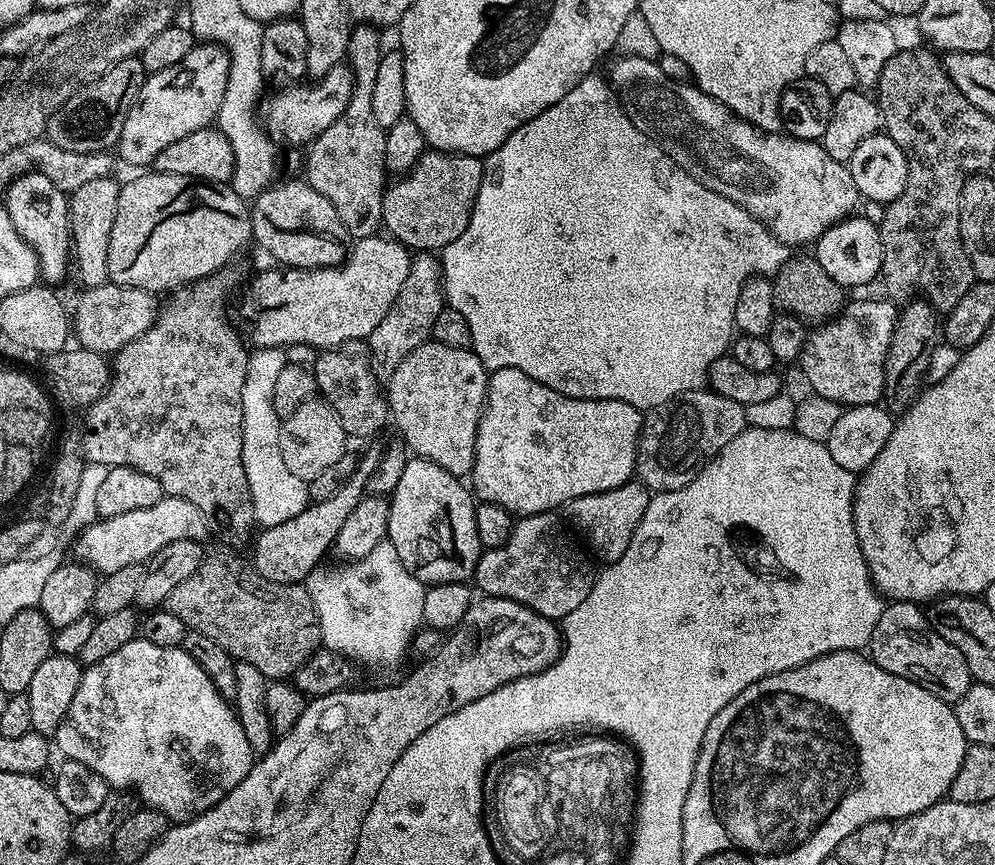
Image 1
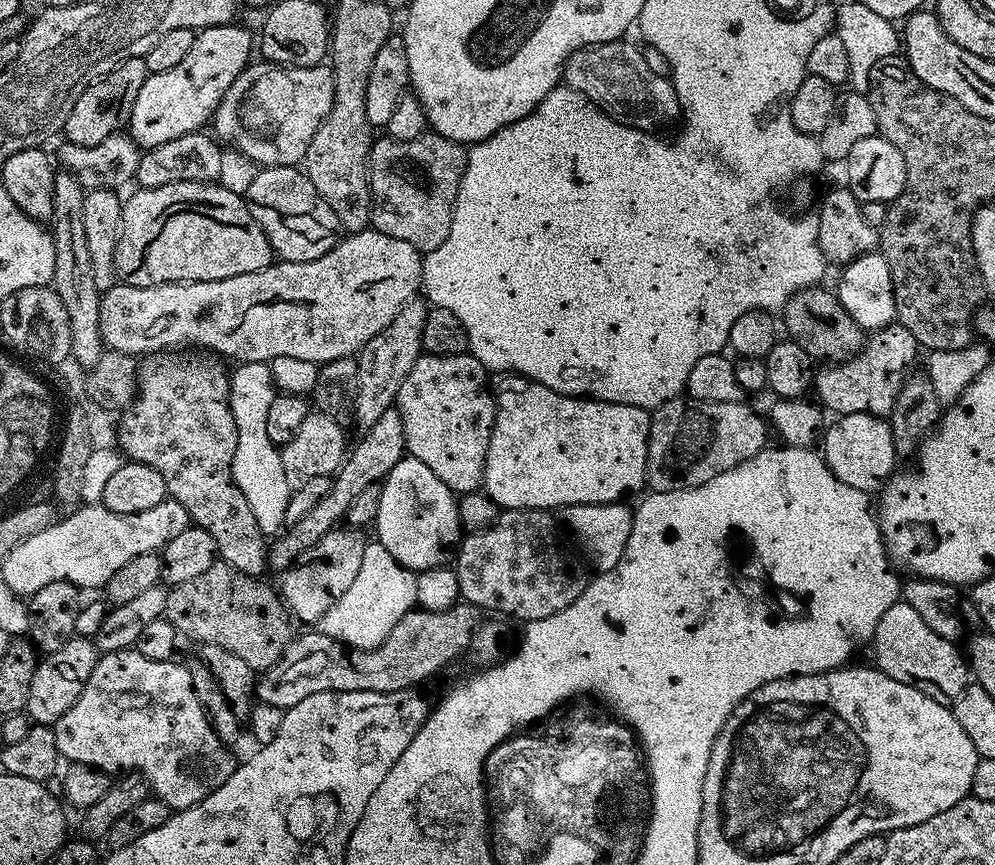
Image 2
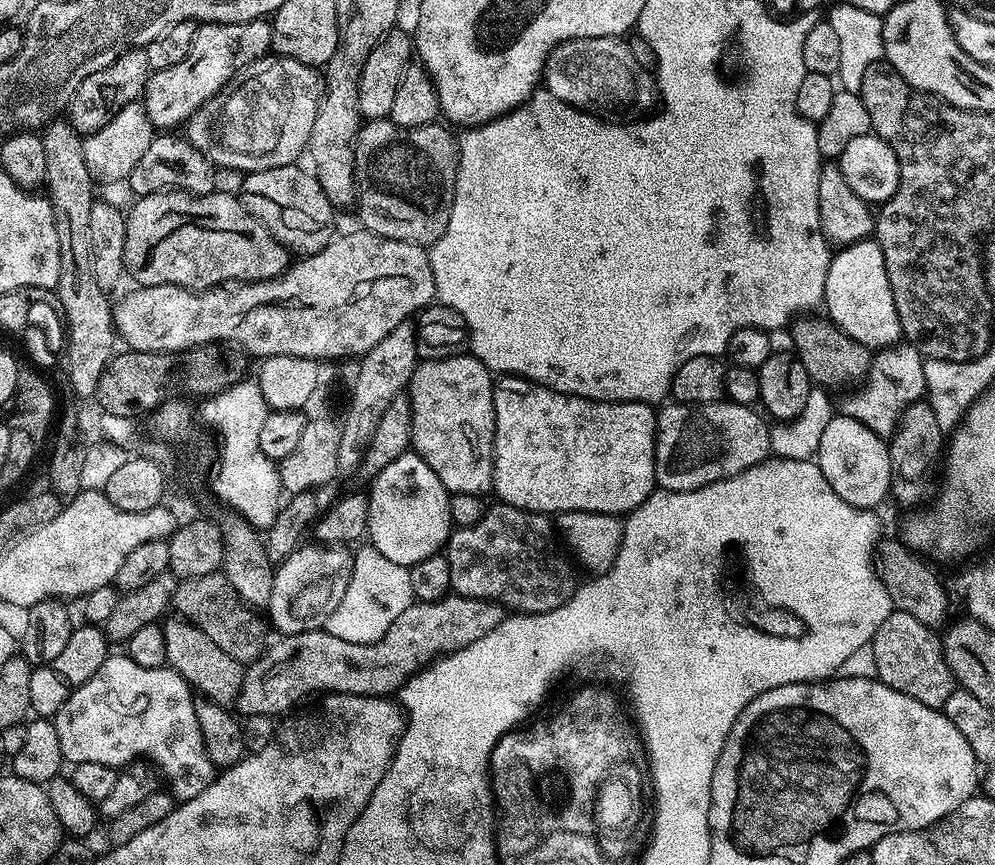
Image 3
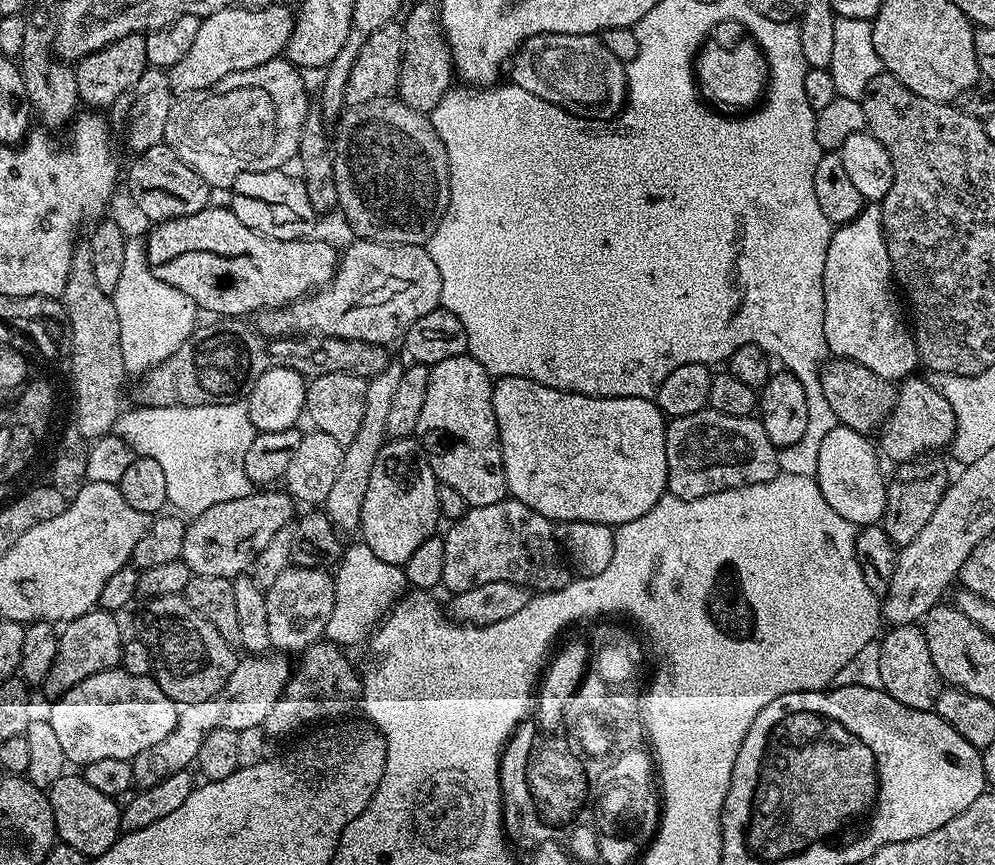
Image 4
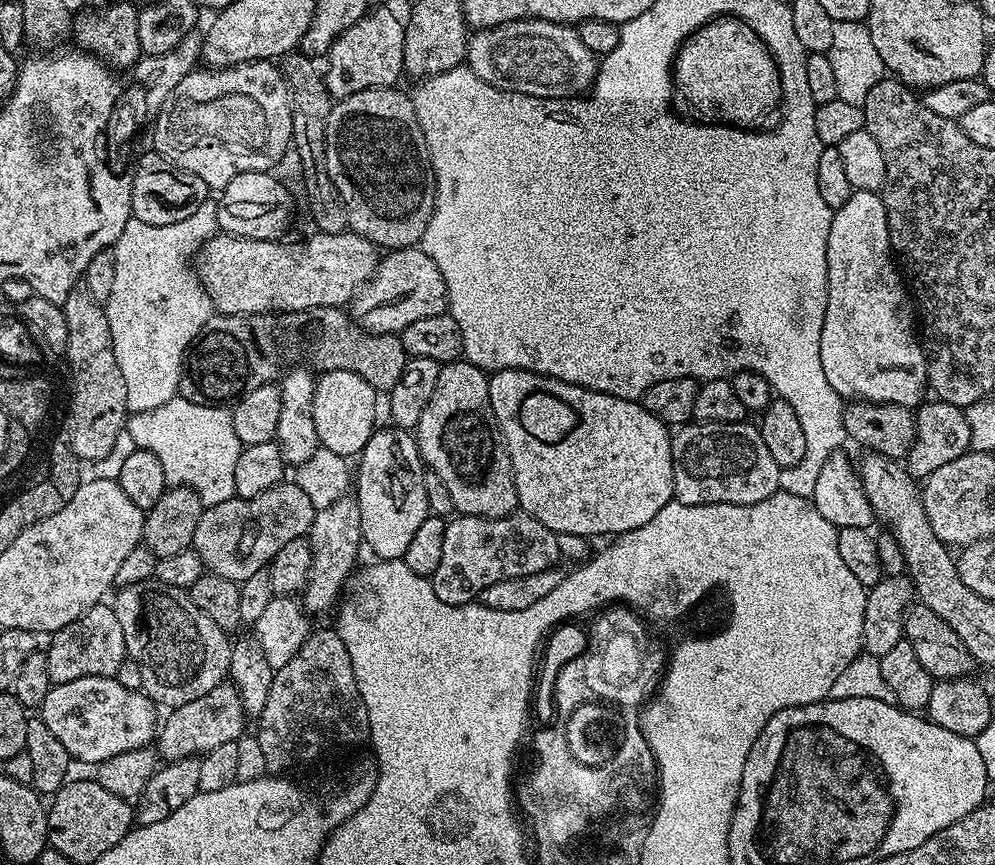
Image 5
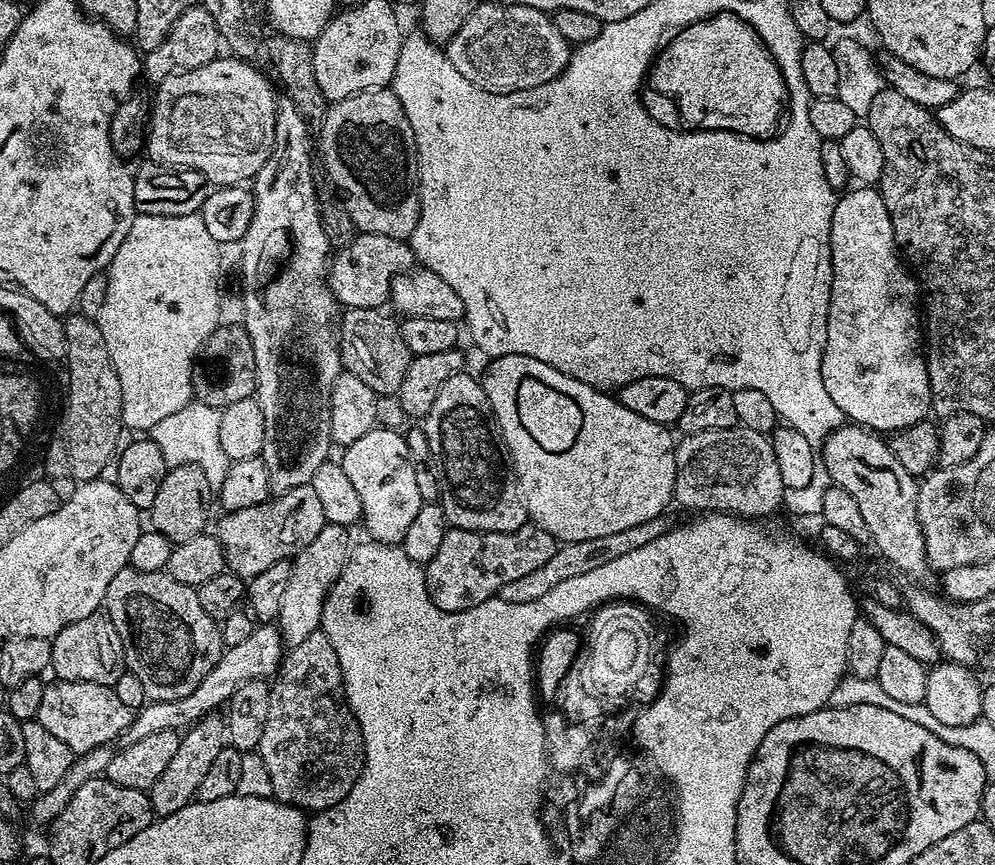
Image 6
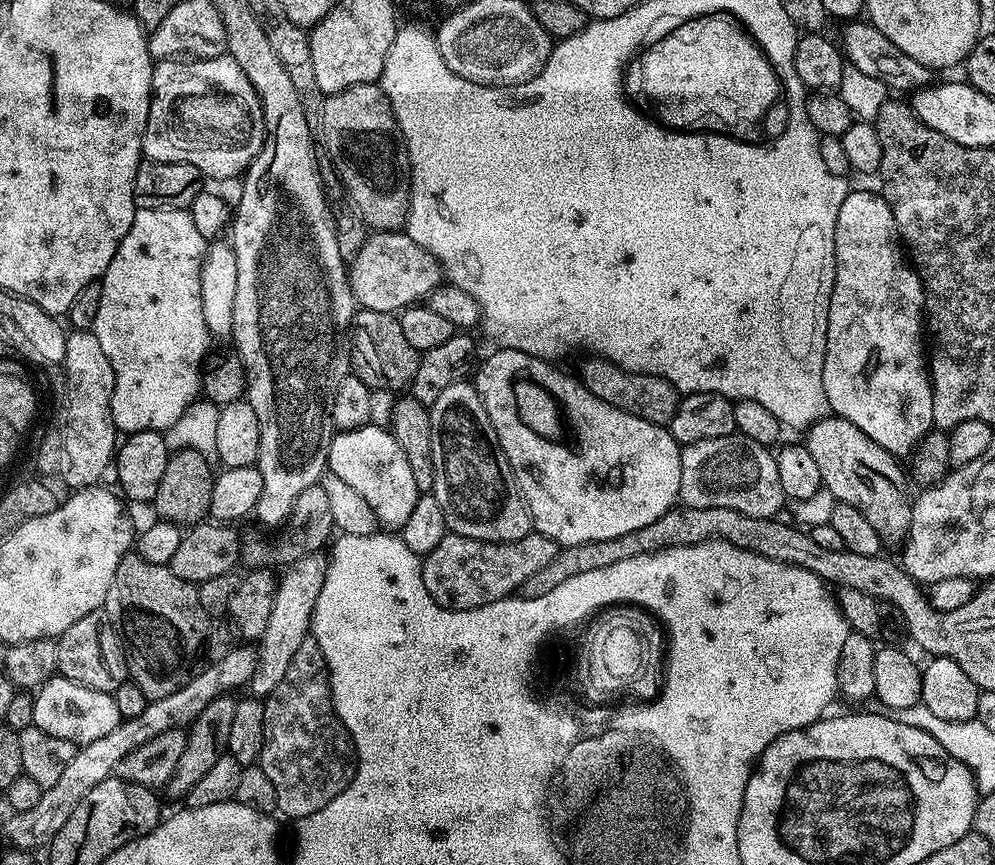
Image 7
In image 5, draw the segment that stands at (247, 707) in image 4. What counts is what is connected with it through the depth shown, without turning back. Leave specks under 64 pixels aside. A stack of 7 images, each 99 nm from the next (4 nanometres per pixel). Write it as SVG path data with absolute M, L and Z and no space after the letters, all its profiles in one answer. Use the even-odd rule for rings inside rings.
M230 682L220 684L214 690L210 690L210 694L202 694L202 698L194 698L194 702L186 702L186 706L171 709L167 715L165 720L163 717L158 728L158 756L164 762L181 760L187 756L199 757L203 753L214 750L214 746L222 746L222 742L236 742L246 732L246 728L244 728L246 717L242 710L240 695Z

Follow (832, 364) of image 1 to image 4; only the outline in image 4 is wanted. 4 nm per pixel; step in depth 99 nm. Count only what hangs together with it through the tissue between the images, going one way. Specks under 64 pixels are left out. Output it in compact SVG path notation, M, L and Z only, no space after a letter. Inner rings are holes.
M913 374L898 384L896 405L891 414L886 417L879 429L878 448L885 457L893 460L893 465L899 466L915 461L926 454L935 453L935 448L947 449L956 433L954 410L950 410L950 402L934 390L931 379Z

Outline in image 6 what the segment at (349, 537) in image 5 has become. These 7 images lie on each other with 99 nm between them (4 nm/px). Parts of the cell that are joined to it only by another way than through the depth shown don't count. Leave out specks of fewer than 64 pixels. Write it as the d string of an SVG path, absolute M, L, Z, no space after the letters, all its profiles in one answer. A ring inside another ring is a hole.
M325 523L324 529L291 561L291 568L286 582L286 590L282 596L281 608L278 617L280 636L288 648L298 646L310 634L320 628L320 619L328 591L342 574L348 561L350 543L348 544L349 529L337 524Z

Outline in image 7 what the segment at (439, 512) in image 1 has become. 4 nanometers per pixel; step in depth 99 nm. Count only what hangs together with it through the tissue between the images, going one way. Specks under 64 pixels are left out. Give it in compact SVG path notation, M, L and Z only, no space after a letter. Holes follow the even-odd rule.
M369 422L360 428L337 431L330 442L327 471L342 478L342 482L346 482L346 486L350 486L354 494L362 494L370 510L374 510L377 521L385 529L399 530L403 528L406 518L410 518L418 495L414 473L410 471L410 462L406 462L406 454L402 454L402 446L398 446L398 442L387 427L379 428L376 422Z

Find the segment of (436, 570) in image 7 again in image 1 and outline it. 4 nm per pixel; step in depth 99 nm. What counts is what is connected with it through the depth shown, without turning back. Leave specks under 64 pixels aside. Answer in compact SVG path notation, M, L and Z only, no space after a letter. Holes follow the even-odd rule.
M555 511L539 512L533 516L520 516L513 523L506 542L502 542L497 548L484 548L481 551L480 561L474 575L475 587L477 589L480 587L484 596L506 598L510 602L518 602L553 622L562 622L566 618L566 614L578 610L578 606L584 601L586 594L590 594L597 573L594 568L592 572L593 561L586 555L585 549L575 539L572 541L564 533L565 521L561 517L560 521L556 516L559 515Z

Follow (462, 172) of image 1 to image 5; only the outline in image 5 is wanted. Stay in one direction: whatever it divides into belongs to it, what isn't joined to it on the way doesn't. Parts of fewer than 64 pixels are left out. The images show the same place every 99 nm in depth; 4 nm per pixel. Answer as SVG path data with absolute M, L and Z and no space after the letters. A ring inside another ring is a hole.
M400 86L371 88L350 94L327 109L326 166L329 184L336 190L342 211L348 219L348 228L366 238L380 250L395 250L419 245L426 234L426 226L434 214L436 179L432 159L414 114L412 97Z

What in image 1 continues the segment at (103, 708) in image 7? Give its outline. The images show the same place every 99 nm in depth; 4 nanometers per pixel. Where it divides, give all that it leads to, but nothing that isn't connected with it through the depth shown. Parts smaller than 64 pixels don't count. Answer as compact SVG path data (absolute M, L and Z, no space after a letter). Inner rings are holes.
M139 638L126 642L126 646L121 646L119 650L114 650L114 654L102 658L102 662L89 664L81 671L78 694L74 694L74 702L70 702L70 710L66 718L62 718L62 726L58 726L54 744L55 747L56 744L60 747L61 757L82 762L82 766L90 766L90 770L94 770L98 778L107 782L109 789L131 790L141 805L166 814L169 822L177 824L193 820L195 816L201 816L203 812L222 802L222 798L226 798L226 794L230 794L230 790L234 790L234 786L238 786L238 782L242 782L242 778L250 774L254 763L252 747L250 742L246 742L246 734L242 734L242 726L238 722L233 705L210 682L202 666L198 666L198 662L194 662L194 658L190 658L190 654L186 654L182 646L178 648L154 646L154 642L146 642Z

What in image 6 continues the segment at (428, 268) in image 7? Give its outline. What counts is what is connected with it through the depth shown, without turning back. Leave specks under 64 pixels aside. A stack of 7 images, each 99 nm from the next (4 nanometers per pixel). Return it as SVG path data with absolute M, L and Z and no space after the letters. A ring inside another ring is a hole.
M360 232L337 252L328 265L328 288L335 294L337 305L344 308L383 309L389 303L394 278L414 267L411 243L386 238L386 234Z

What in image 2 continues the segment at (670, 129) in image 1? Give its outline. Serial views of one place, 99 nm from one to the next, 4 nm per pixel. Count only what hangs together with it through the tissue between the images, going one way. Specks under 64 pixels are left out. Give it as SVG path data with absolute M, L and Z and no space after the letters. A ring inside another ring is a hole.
M627 39L611 40L605 44L592 44L589 48L580 48L564 64L562 80L567 87L580 92L591 104L601 108L607 116L611 116L617 124L627 124L629 128L649 127L652 124L668 124L672 119L680 116L680 103L676 91L672 89L672 82L668 76L659 76L646 66L646 58L642 58L637 45L627 44Z

